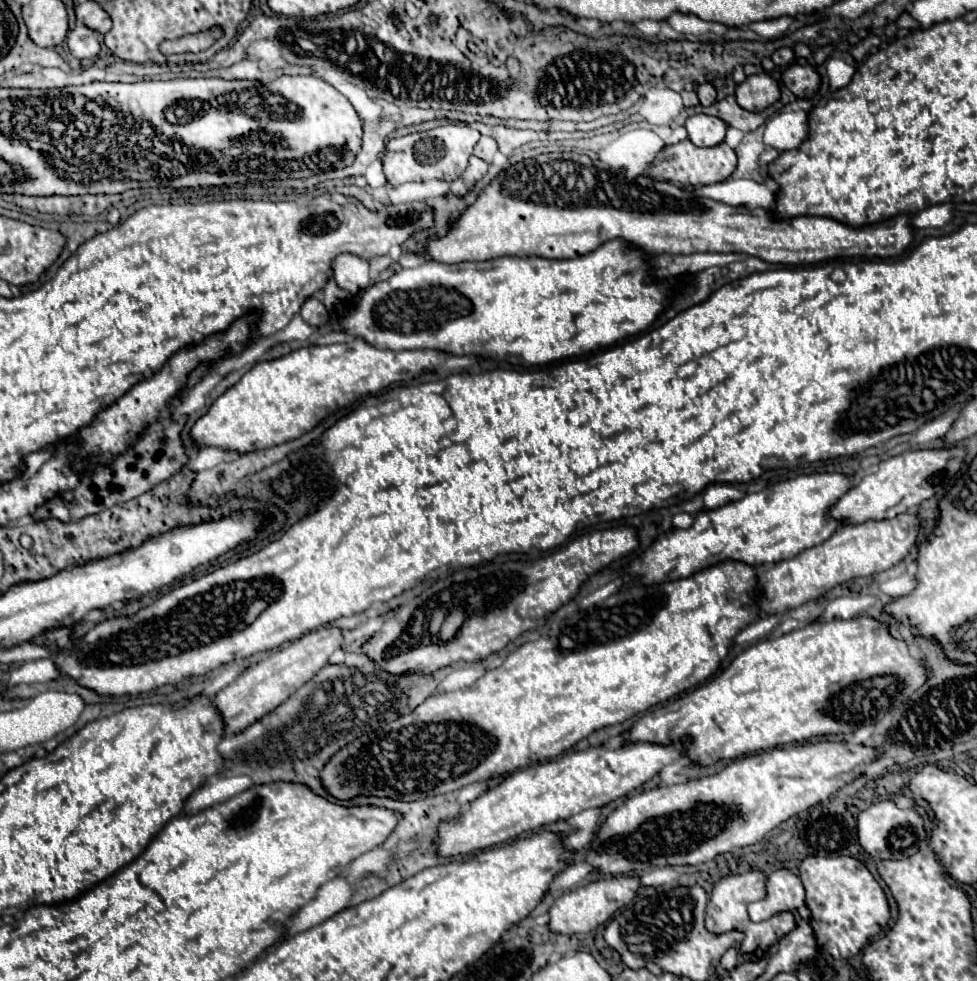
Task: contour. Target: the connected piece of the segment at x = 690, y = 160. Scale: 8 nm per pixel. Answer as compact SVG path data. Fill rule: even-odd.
M685 139L677 144L664 146L656 155L646 175L654 181L674 180L680 186L690 188L690 186L724 182L726 178L730 178L734 170L736 170L736 154L726 142L718 144L716 148L698 148L689 139Z

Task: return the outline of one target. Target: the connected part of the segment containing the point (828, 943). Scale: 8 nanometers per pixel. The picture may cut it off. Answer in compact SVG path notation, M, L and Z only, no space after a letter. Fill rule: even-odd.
M810 856L802 860L798 872L806 890L806 906L810 908L810 926L814 930L818 948L824 954L836 960L846 960L858 954L872 936L886 928L890 920L888 900L882 886L862 862L850 856Z

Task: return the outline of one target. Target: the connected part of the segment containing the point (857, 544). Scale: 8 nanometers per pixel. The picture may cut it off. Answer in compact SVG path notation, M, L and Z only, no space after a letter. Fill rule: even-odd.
M900 514L892 520L868 520L862 524L848 524L834 532L826 542L802 550L798 556L790 560L782 560L774 564L774 568L760 572L762 596L766 600L758 600L764 614L784 614L792 608L806 604L822 596L824 592L844 584L852 578L880 574L896 564L900 564L910 550L916 546L916 538L920 534L922 520L916 514Z

